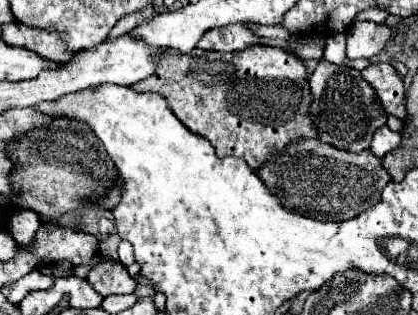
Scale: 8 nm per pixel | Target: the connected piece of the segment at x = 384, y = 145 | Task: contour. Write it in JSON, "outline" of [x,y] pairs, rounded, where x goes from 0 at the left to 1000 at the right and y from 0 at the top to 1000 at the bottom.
{"outline":[[[914,400],[895,419],[895,444],[890,444],[890,463],[885,476],[900,489],[900,495],[923,495],[928,483],[938,483],[943,470],[952,470],[962,457],[962,425],[957,419],[938,419],[928,400]]]}

